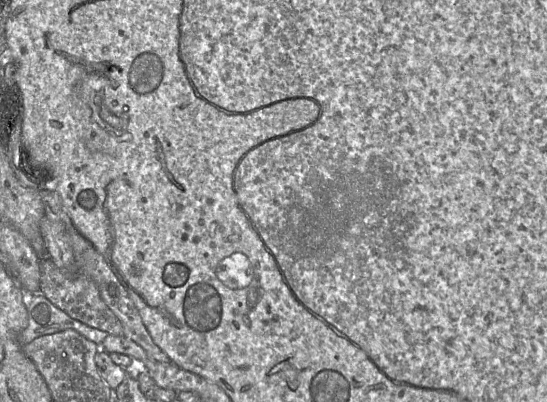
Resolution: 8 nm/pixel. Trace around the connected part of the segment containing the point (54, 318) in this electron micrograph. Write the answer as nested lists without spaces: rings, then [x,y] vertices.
[[[42,293],[27,295],[26,308],[28,326],[19,335],[19,343],[22,347],[40,336],[68,329],[77,331],[98,346],[101,346],[108,335],[105,331],[92,328],[71,318],[50,302]]]

